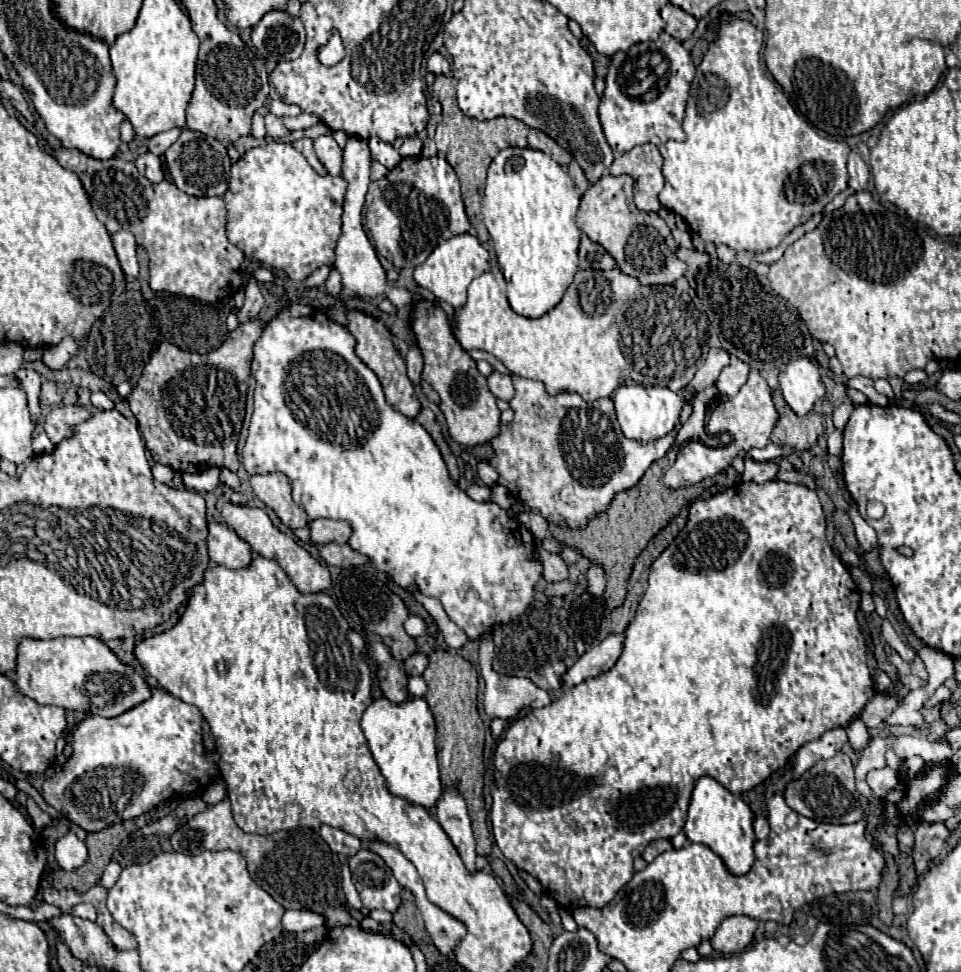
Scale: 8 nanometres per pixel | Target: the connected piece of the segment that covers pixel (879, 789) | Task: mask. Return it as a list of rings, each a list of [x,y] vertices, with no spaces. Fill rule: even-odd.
[[[890,767],[874,769],[866,775],[866,783],[870,785],[870,789],[874,791],[874,795],[878,799],[884,799],[900,783],[900,773],[898,773],[898,769],[890,769]]]

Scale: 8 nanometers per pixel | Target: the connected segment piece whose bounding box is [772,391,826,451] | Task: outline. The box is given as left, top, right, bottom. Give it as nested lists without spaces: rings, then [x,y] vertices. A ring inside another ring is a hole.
[[[780,391],[774,393],[774,405],[776,411],[780,413],[780,419],[778,419],[778,427],[774,429],[772,443],[800,451],[812,449],[822,437],[822,433],[826,431],[824,417],[814,411],[810,411],[806,417],[794,415],[794,411],[790,411],[788,403],[782,399]]]

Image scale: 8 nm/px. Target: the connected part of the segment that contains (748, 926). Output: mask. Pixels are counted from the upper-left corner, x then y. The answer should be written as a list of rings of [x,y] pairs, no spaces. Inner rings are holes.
[[[732,915],[718,925],[710,941],[718,953],[724,953],[724,955],[740,953],[750,945],[756,929],[758,929],[756,919],[746,915]]]

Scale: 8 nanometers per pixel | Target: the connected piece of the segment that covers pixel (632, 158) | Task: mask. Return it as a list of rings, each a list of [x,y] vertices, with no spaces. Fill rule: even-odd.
[[[638,145],[622,155],[618,155],[608,167],[610,175],[628,173],[636,185],[636,207],[642,211],[660,211],[658,193],[664,187],[662,177],[662,155],[654,145]]]

